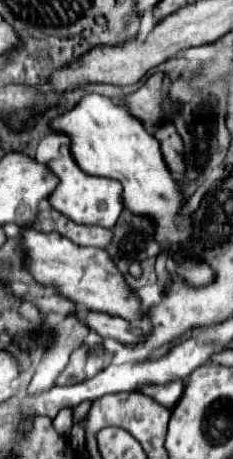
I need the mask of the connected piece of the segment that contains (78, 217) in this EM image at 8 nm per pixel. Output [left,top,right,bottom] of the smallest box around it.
[46,144,122,228]

